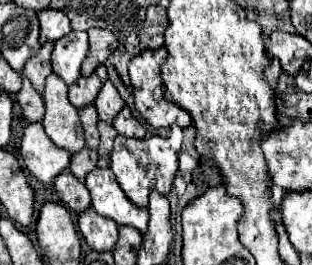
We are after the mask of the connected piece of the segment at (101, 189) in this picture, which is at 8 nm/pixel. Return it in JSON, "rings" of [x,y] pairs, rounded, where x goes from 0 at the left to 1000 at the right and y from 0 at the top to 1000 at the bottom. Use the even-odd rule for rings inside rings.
{"rings":[[[301,634],[276,679],[276,709],[288,717],[295,740],[295,785],[340,815],[359,823],[385,853],[429,853],[449,875],[468,868],[474,853],[474,792],[429,777],[391,709],[378,702],[365,657],[353,634]]]}

